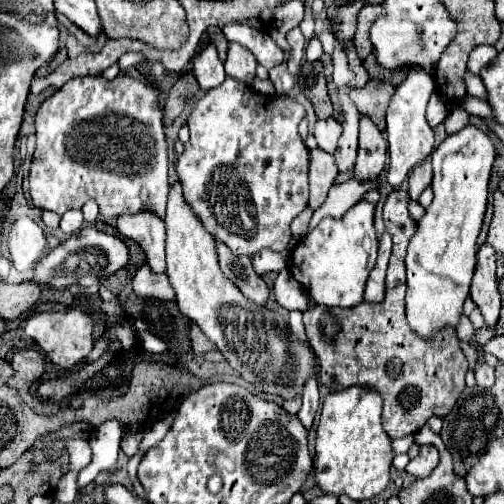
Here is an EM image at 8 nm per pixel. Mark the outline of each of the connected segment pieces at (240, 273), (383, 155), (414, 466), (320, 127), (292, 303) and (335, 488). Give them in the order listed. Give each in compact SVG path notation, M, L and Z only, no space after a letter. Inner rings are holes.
M221 242L217 244L217 252L219 252L219 266L223 274L241 290L241 294L247 300L263 306L263 302L267 302L269 298L269 286L261 280L261 276L255 274L251 266L251 258L247 256L241 258L231 254L231 250Z
M365 114L359 120L359 156L353 170L353 178L371 180L381 178L387 164L387 140L377 130L375 122Z
M423 444L419 454L407 464L405 470L415 478L425 478L435 470L437 464L439 464L439 450L431 444Z
M335 118L317 120L313 134L315 134L315 140L317 140L321 150L325 150L329 154L335 154L337 142L339 142L339 134L343 134L343 124L337 122Z
M287 268L279 272L273 294L275 300L287 310L307 310L307 292L303 290L303 286L299 286L299 282L295 282L295 278L291 278L291 272Z
M359 386L345 388L341 392L331 392L321 408L321 418L317 426L317 438L315 438L315 480L323 494L331 494L335 498L347 496L351 500L363 502L369 500L385 490L389 484L389 468L391 468L391 438L381 428L381 396L377 392L363 390Z

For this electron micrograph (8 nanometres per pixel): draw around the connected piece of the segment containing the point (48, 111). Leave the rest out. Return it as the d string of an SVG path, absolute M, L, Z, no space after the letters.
M101 76L75 78L39 106L35 130L37 148L29 172L29 192L37 208L51 210L61 216L71 208L83 208L87 200L95 200L105 218L135 214L139 210L155 210L163 218L169 192L169 162L163 134L163 114L153 86L145 86L129 76L117 76L113 80L103 80Z

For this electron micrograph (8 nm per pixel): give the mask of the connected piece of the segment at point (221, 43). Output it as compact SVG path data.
M213 26L211 30L207 30L207 34L209 34L211 42L217 46L219 58L221 58L221 61L224 63L227 58L227 48L229 48L229 42L227 42L227 38L223 36L223 32L221 32L217 26Z

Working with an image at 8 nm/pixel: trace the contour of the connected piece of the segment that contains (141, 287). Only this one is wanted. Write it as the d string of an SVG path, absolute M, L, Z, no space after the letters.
M141 264L133 278L133 292L141 298L175 300L175 292L169 286L167 274L155 274L147 264Z

